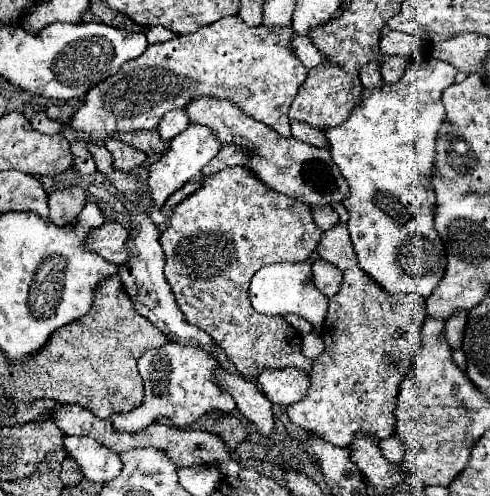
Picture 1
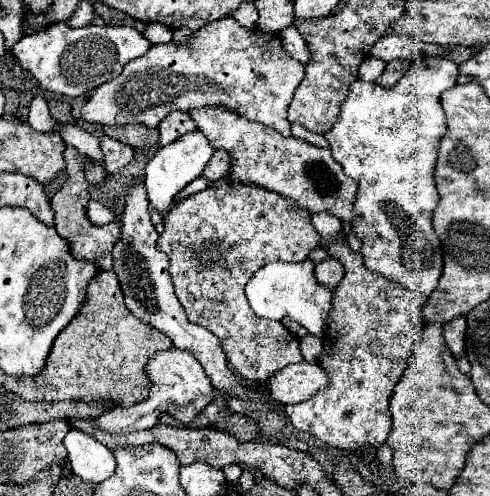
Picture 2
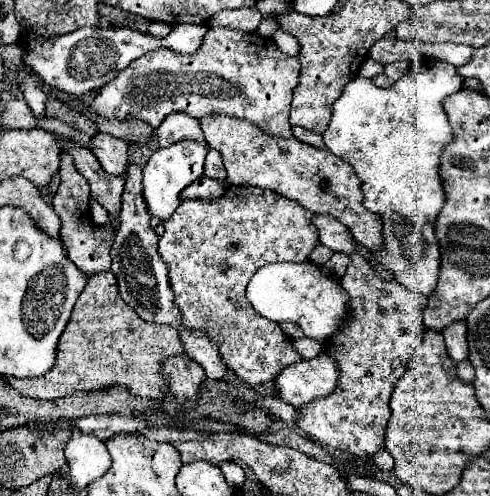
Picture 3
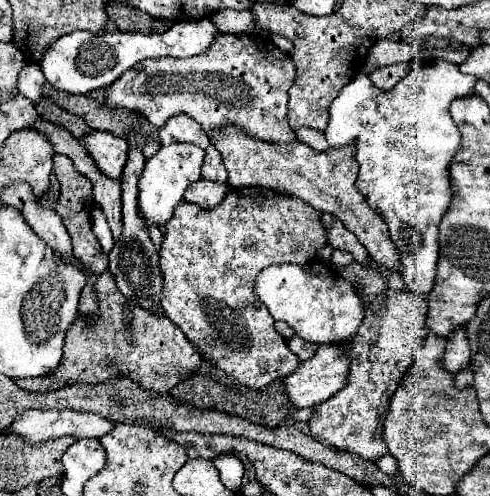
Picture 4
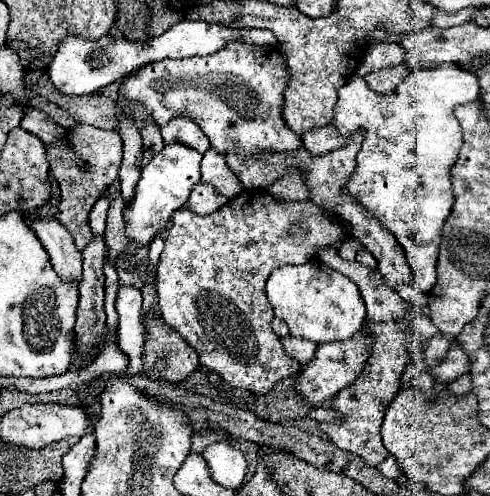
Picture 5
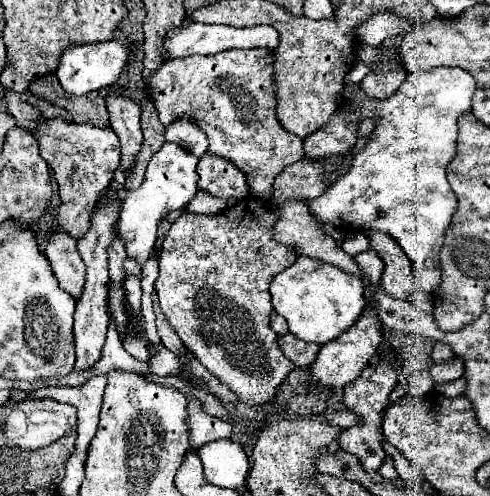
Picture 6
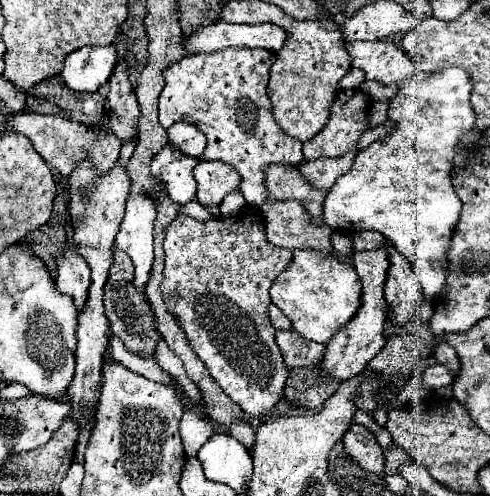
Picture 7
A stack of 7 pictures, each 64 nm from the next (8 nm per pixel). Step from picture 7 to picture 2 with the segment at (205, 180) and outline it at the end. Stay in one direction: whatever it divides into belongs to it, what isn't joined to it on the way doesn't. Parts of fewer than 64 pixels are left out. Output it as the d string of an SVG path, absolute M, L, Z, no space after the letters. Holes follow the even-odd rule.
M216 150L204 168L204 176L210 182L216 182L222 180L226 174L228 174L228 154L224 150Z

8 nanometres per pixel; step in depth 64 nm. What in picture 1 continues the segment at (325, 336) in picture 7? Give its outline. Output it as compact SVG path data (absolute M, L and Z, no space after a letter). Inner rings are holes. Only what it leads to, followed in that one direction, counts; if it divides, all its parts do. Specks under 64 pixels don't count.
M312 260L298 262L298 264L276 262L260 268L254 274L254 280L250 282L250 302L252 302L252 308L260 314L266 314L266 316L296 314L308 320L316 330L322 328L324 316L328 310L328 298L312 282Z

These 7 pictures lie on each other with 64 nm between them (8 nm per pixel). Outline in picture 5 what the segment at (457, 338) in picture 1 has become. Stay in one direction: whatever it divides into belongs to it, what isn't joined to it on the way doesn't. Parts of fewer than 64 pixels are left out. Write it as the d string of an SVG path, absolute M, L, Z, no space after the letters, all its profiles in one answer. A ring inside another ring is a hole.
M452 344L448 356L438 366L432 368L432 376L434 380L448 384L462 374L468 374L468 356L456 344Z

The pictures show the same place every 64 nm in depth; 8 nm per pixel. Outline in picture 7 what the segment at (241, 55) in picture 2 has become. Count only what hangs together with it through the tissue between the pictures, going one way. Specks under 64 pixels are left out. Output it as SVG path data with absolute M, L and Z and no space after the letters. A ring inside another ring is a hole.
M224 48L212 54L192 54L172 64L160 94L160 124L170 128L174 122L190 122L208 138L208 146L198 162L220 160L240 174L240 194L252 206L266 202L262 170L270 162L294 164L302 160L302 142L286 136L272 118L266 96L270 80L272 52L262 48Z

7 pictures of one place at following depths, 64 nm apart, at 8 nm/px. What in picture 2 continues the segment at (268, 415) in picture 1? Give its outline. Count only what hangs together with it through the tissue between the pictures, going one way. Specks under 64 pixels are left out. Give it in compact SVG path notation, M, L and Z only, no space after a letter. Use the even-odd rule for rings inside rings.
M136 178L132 188L126 194L124 200L124 212L122 212L122 234L120 240L114 244L112 250L112 258L114 258L114 266L112 270L116 272L118 280L120 280L120 288L124 294L124 304L126 308L138 316L140 320L144 320L146 324L158 328L160 332L168 334L174 342L176 348L192 352L196 356L196 360L200 360L200 364L204 366L210 382L224 390L230 392L238 398L244 400L268 400L266 394L256 394L256 392L248 392L238 378L234 376L232 370L228 370L226 364L226 356L224 350L220 346L220 340L206 328L196 326L192 322L188 322L184 308L180 306L176 294L174 294L174 286L168 274L168 258L164 256L164 252L160 254L160 250L156 248L156 240L158 240L158 232L154 230L152 222L150 222L150 204L146 198L146 188L144 188L144 180Z

